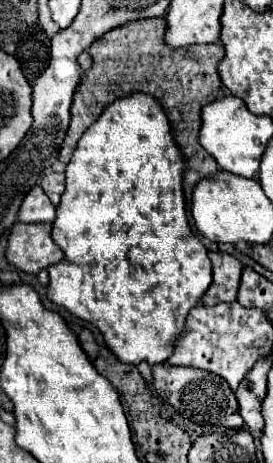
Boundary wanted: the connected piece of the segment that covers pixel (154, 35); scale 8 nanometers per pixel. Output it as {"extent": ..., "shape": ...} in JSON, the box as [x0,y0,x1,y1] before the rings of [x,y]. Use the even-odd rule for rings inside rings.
{"extent":[59,19,223,177],"shape":[[[141,19],[125,23],[117,29],[107,31],[91,47],[89,55],[93,57],[91,69],[83,71],[83,77],[77,85],[77,93],[71,103],[71,125],[67,129],[67,139],[61,145],[59,161],[69,163],[71,153],[79,137],[87,127],[103,113],[103,109],[119,99],[121,95],[131,93],[149,93],[153,95],[161,109],[165,111],[173,139],[187,159],[187,167],[197,171],[199,177],[209,177],[217,171],[215,159],[199,145],[199,127],[201,127],[201,109],[217,99],[221,79],[217,73],[217,63],[223,59],[223,45],[191,45],[183,49],[169,49],[163,41],[165,19]]]}

